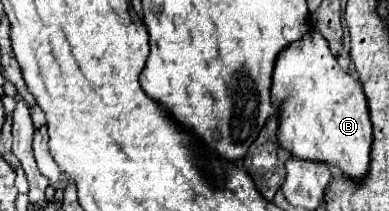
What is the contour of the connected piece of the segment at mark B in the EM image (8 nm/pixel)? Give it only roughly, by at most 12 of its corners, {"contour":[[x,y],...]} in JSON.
{"contour":[[320,32],[278,54],[272,104],[292,156],[366,176],[358,76]]}

